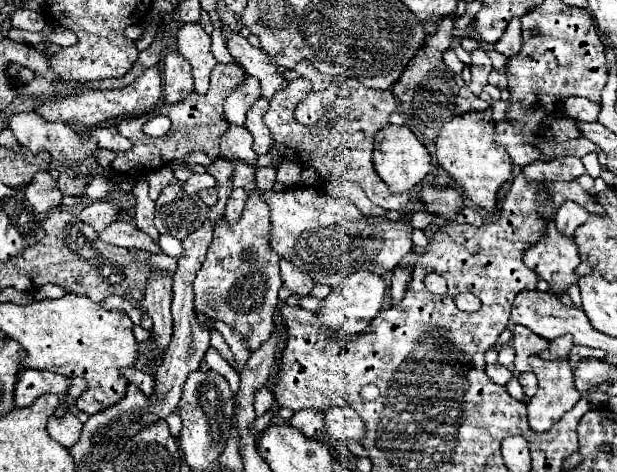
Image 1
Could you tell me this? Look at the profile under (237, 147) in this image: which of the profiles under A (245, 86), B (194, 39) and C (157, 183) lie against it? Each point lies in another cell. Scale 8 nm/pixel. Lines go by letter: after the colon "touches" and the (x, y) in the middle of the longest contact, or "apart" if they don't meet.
A: touches (235, 124)
B: apart
C: apart

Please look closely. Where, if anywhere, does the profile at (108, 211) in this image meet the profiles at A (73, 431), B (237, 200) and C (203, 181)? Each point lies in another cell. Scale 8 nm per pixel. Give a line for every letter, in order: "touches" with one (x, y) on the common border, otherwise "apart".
A: apart
B: apart
C: apart

